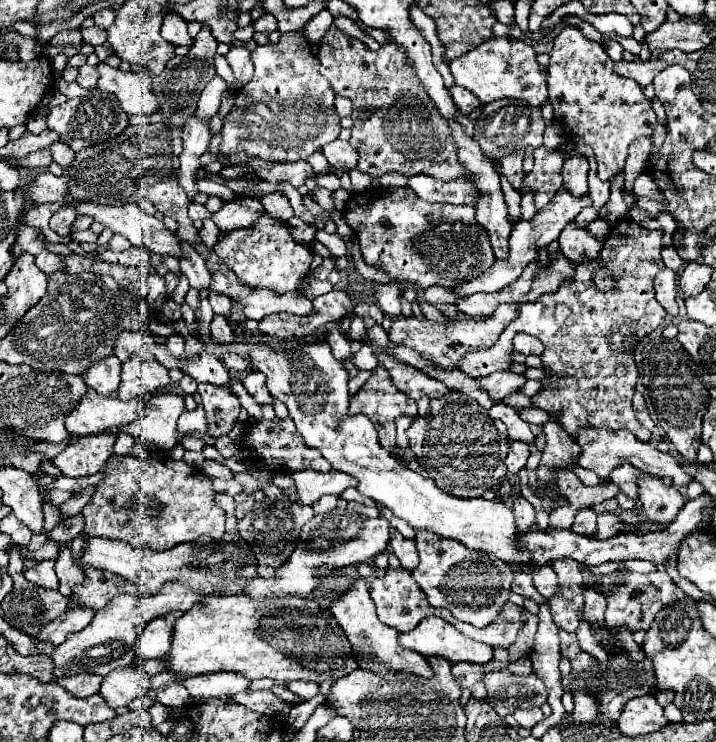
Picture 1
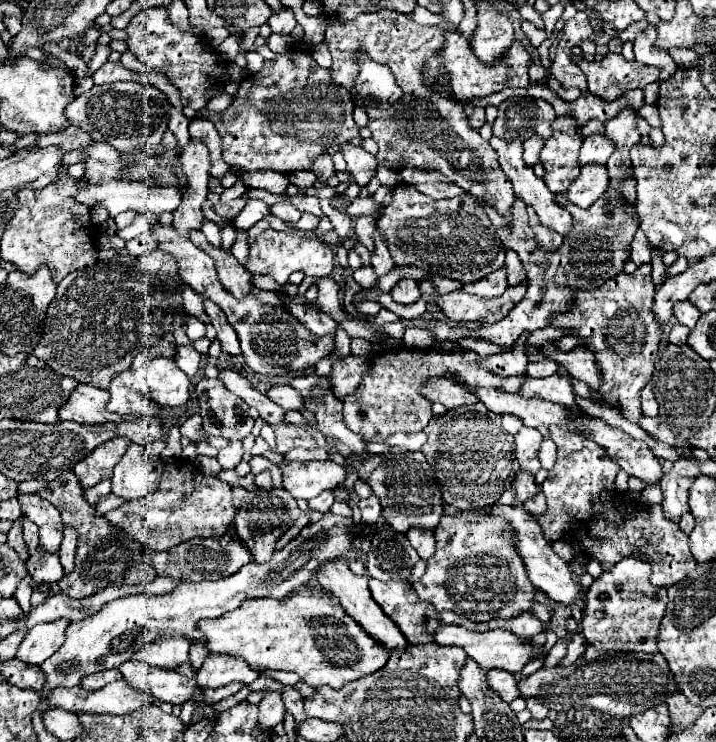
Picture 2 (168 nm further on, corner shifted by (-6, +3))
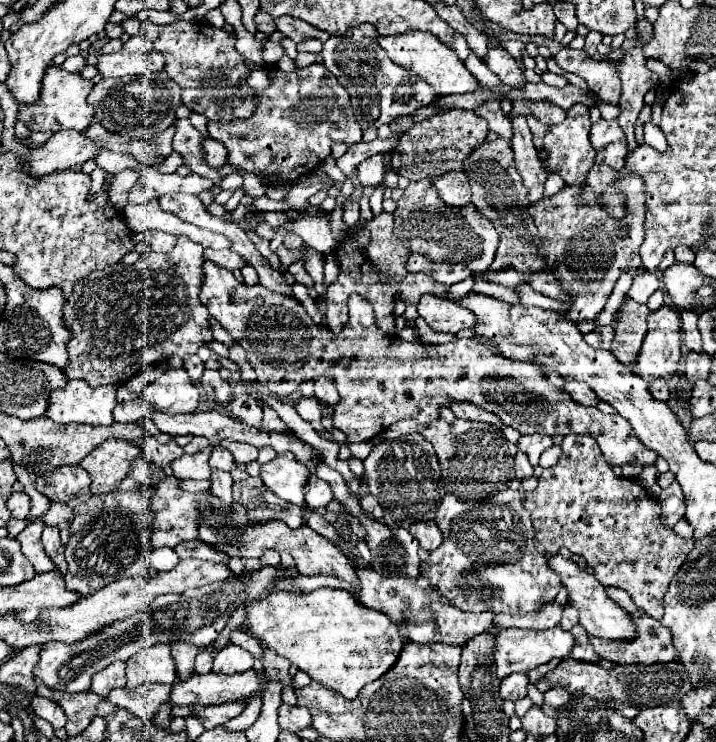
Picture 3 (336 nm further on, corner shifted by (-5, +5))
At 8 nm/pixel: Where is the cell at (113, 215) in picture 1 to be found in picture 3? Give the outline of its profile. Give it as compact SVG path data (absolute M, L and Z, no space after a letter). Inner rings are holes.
M211 261L203 263L203 273L203 305L243 345L259 381L273 395L287 397L303 381L317 379L319 375L333 379L340 396L334 406L333 427L345 433L347 443L371 441L401 419L417 419L423 415L423 423L431 423L439 419L441 407L467 401L499 415L503 425L517 429L521 435L593 435L609 465L625 465L631 461L651 465L657 459L655 451L635 439L635 433L621 415L605 415L597 407L575 403L563 387L551 385L541 369L493 355L473 339L457 339L445 345L405 343L399 335L383 333L375 325L371 303L356 293L348 302L349 320L345 331L333 335L327 327L317 327L295 297L273 293L263 285L247 287L231 271Z

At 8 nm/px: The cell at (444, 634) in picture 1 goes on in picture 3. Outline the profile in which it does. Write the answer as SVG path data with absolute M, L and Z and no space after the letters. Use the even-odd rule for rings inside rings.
M555 625L553 629L489 629L495 639L497 639L497 649L495 649L495 659L497 659L497 677L503 679L511 673L527 673L531 669L535 669L535 661L539 661L539 665L549 663L551 659L567 659L573 645L575 645L575 637L571 635L571 631L561 629L561 625Z

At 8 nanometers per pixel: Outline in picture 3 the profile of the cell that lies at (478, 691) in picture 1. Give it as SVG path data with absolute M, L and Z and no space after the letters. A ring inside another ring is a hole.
M513 673L513 675L509 675L507 679L501 681L499 695L501 695L503 699L517 701L517 699L521 699L521 697L527 695L527 685L529 685L527 673Z

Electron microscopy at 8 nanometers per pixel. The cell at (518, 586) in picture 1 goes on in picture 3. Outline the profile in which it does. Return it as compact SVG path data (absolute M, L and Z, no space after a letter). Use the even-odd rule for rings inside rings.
M575 625L571 629L571 633L577 637L575 639L575 651L571 651L571 657L579 659L579 661L585 661L585 663L601 663L601 657L595 655L595 651L593 651L593 647L589 643L587 631L583 631L581 625Z

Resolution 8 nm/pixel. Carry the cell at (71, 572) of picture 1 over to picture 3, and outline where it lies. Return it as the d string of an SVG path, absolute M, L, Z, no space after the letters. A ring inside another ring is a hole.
M51 501L51 509L41 517L41 521L43 521L45 525L55 525L55 527L59 527L63 545L65 545L67 539L69 539L71 519L73 519L73 511L71 511L67 505L59 503L59 501Z

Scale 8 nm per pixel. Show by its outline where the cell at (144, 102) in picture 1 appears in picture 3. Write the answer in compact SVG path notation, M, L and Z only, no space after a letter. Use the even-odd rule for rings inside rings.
M177 119L177 133L173 139L173 149L183 157L185 167L189 167L193 173L197 173L201 177L209 177L215 183L221 181L219 171L215 171L207 165L205 151L203 151L203 137L191 125L189 119Z

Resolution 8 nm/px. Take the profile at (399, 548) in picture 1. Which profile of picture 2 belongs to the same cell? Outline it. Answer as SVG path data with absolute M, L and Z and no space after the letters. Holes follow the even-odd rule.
M412 527L404 535L410 541L410 545L418 551L420 559L428 561L432 557L436 543L434 543L434 533L430 529L416 529L416 527Z

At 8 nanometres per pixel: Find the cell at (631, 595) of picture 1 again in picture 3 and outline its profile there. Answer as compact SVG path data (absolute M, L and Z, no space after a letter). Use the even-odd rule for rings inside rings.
M633 613L631 617L639 631L639 639L633 639L631 643L615 643L611 639L589 637L597 655L617 665L651 665L675 661L675 645L671 641L671 631L649 615Z

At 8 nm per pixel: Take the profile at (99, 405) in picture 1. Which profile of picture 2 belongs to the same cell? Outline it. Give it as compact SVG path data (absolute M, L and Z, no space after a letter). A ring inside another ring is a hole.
M80 383L68 397L68 403L60 407L60 417L84 425L98 425L106 421L124 423L124 415L110 413L106 405L108 405L108 391Z

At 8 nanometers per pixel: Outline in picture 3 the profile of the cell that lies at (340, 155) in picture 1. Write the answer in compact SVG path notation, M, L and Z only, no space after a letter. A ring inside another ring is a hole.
M377 153L369 159L365 159L359 167L357 167L357 179L363 187L371 187L371 185L379 185L383 179L383 169L385 169L385 161L383 155Z

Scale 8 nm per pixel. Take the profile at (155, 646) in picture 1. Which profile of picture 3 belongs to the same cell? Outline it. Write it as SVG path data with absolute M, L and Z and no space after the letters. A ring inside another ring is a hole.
M151 645L127 661L127 689L131 691L143 683L175 683L175 679L175 663L171 663L171 649L167 645Z

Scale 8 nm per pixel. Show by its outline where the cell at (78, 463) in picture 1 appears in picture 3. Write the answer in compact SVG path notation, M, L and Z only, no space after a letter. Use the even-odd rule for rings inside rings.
M111 439L87 455L81 467L91 475L91 491L95 495L111 493L131 471L133 459L141 455L141 449L129 441Z

